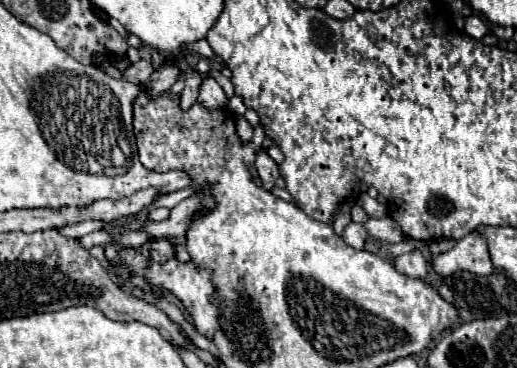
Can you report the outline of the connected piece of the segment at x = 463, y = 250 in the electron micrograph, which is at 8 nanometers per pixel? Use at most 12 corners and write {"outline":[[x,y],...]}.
{"outline":[[477,232],[457,240],[449,252],[431,256],[441,276],[495,272],[487,244]]}

